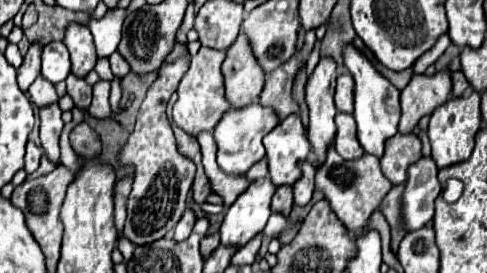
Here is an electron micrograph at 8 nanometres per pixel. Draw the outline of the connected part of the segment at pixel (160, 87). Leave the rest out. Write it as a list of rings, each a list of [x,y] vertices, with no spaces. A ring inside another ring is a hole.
[[[190,57],[176,59],[174,63],[164,63],[160,67],[158,79],[148,87],[146,99],[140,107],[136,127],[120,151],[120,161],[134,165],[134,187],[128,199],[128,219],[124,225],[124,235],[134,245],[148,245],[156,239],[162,239],[170,229],[176,227],[178,219],[182,217],[186,209],[186,195],[192,187],[196,165],[184,157],[178,147],[172,133],[172,125],[166,115],[166,103],[170,95],[178,89],[178,83],[182,75],[186,73],[190,63]]]

